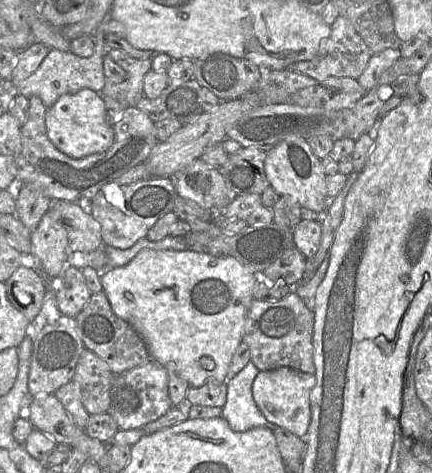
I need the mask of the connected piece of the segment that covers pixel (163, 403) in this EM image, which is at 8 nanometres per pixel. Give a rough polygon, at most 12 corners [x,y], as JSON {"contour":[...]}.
{"contour":[[154,359],[115,374],[107,413],[142,429],[173,407]]}

